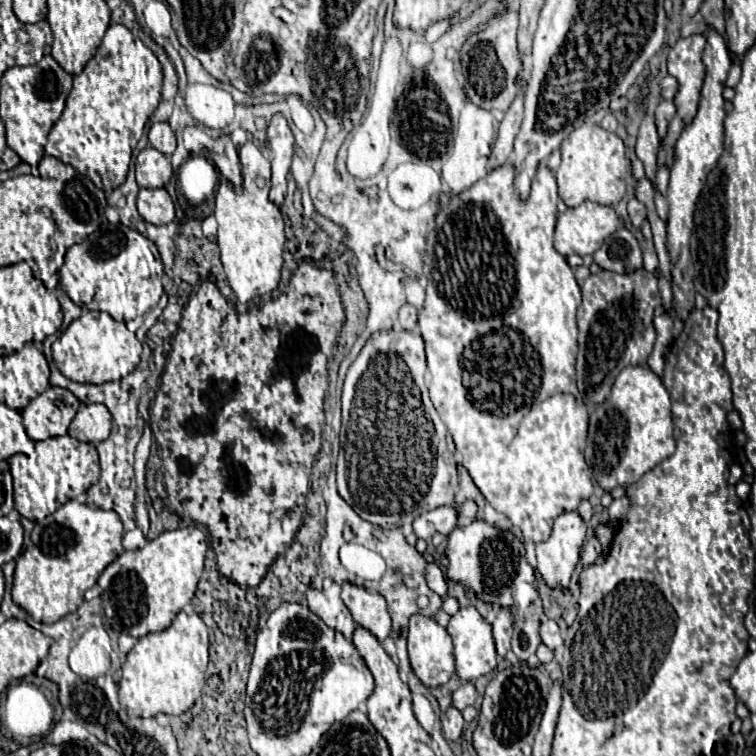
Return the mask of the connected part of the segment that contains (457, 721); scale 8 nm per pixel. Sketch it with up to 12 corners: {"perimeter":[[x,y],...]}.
{"perimeter":[[450,707],[442,717],[446,741],[458,741],[462,735],[462,713]]}

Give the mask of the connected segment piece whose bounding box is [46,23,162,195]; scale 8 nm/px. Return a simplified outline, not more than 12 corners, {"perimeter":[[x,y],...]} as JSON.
{"perimeter":[[110,25],[46,143],[110,195],[162,65]]}

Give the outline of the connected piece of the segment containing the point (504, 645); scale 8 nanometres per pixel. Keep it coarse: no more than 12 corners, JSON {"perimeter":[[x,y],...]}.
{"perimeter":[[498,611],[492,631],[496,651],[504,657],[512,639],[512,613]]}

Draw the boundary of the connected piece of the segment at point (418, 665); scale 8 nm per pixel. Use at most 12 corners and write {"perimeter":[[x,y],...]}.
{"perimeter":[[410,617],[408,655],[426,687],[454,673],[452,637],[434,617]]}

